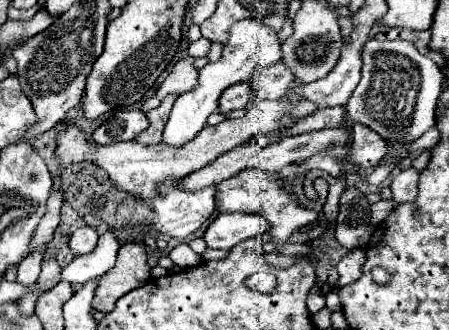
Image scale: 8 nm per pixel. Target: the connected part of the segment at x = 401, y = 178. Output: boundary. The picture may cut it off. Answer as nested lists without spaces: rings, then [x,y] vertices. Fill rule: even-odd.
[[[413,168],[409,170],[401,170],[393,180],[391,180],[391,192],[393,192],[393,200],[397,204],[401,202],[413,202],[417,198],[417,180],[419,180],[419,172],[415,172]]]

